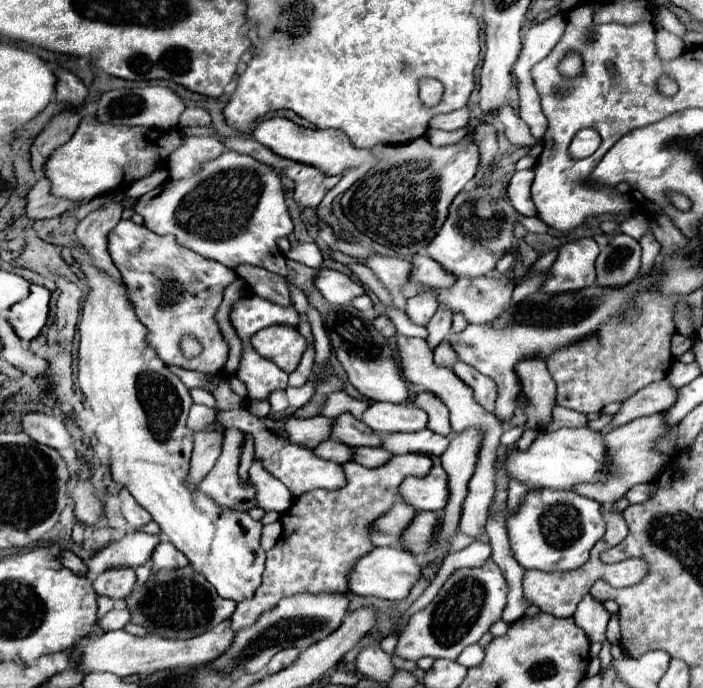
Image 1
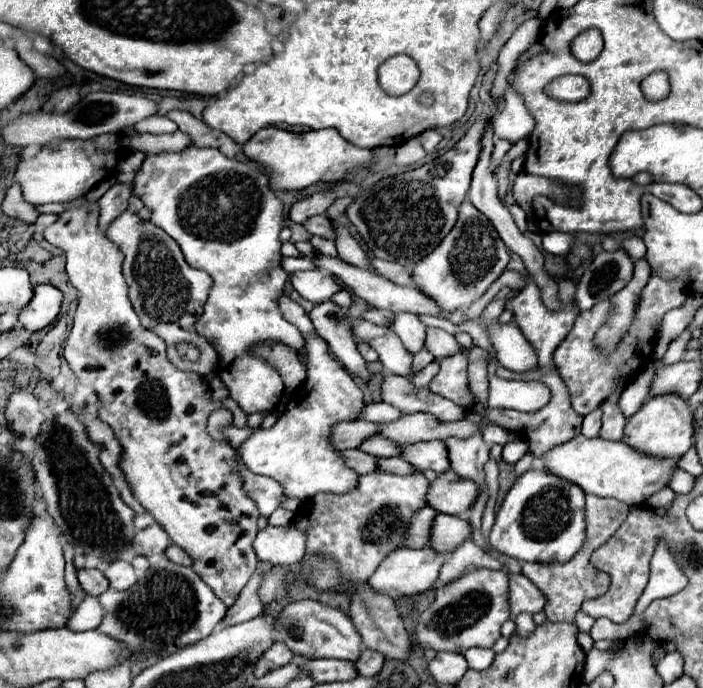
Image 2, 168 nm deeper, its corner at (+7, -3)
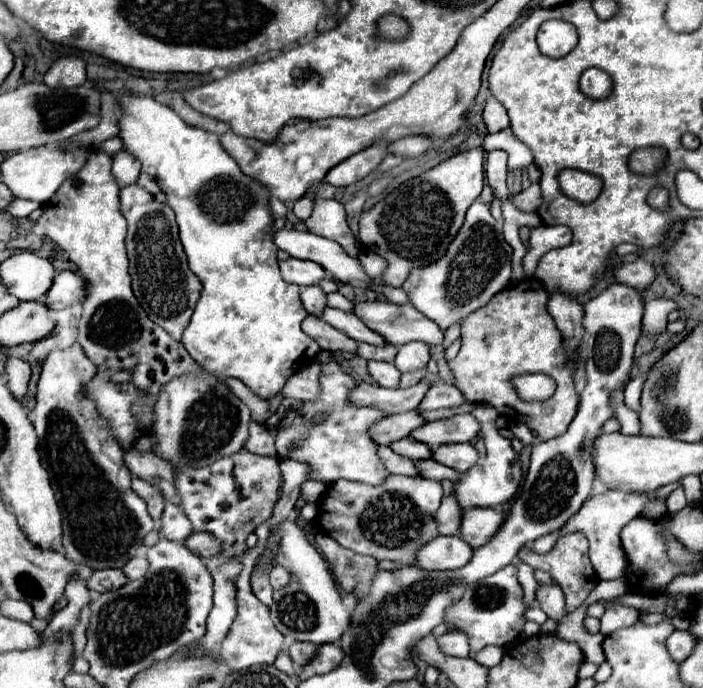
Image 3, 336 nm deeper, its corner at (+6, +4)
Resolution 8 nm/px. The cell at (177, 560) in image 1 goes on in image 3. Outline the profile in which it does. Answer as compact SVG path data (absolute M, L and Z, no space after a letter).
M203 531L203 533L193 533L193 535L185 541L185 545L187 545L191 551L195 551L197 555L201 555L203 559L221 553L221 541L219 541L215 535L205 533L205 531Z

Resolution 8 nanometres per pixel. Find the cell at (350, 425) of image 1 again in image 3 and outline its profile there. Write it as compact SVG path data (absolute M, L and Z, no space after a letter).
M401 439L397 443L393 443L393 451L397 451L399 455L405 455L413 461L417 459L431 459L433 457L433 451L429 445L421 443L421 441L415 441L415 439Z

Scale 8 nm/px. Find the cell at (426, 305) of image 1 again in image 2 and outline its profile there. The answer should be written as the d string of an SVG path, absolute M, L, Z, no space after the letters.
M410 312L396 314L392 330L400 336L400 340L404 342L404 346L408 348L410 354L416 354L420 350L420 346L424 346L426 324L416 314L410 314Z

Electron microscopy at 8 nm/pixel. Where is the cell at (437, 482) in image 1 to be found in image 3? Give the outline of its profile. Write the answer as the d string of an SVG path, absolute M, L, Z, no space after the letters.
M475 405L471 415L481 423L481 431L483 431L483 437L485 437L487 453L485 453L485 457L481 457L481 463L477 463L477 467L473 467L473 471L463 473L465 479L461 479L461 483L455 483L455 487L457 487L455 495L457 495L457 499L461 499L461 503L467 503L467 505L463 505L467 509L473 509L473 507L495 507L495 505L509 503L515 497L515 493L519 489L519 483L523 479L519 453L513 451L511 440L499 435L499 431L495 427L497 411L493 407Z

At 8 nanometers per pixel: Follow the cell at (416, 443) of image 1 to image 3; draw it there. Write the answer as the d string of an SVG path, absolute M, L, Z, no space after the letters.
M453 443L449 447L433 449L433 459L465 473L479 461L479 451L471 443Z

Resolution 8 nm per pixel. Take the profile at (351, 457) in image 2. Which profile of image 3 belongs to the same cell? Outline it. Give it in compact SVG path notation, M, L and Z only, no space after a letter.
M381 447L381 461L385 463L385 467L389 467L391 473L407 475L407 477L417 477L419 475L419 469L415 467L415 463L407 457L397 455L391 447Z

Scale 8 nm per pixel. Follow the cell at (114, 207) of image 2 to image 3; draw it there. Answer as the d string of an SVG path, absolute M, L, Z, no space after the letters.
M121 149L113 155L113 175L119 181L119 187L125 187L125 183L135 183L141 171L139 159L135 159L127 149Z

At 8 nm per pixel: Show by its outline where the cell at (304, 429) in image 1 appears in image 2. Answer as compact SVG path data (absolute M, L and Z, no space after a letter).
M354 420L354 422L338 422L332 426L330 442L336 450L348 450L348 448L358 448L360 442L372 434L378 432L378 426L372 422L364 420Z

